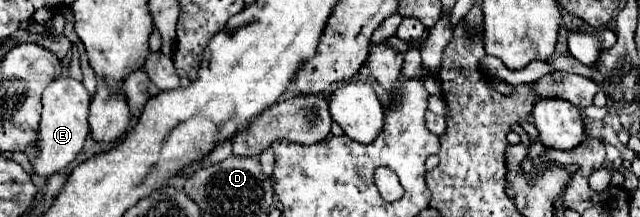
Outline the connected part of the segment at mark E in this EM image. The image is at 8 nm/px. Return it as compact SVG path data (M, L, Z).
M68 76L56 78L42 94L42 120L40 120L40 140L38 140L38 152L30 154L28 160L36 168L36 174L50 176L64 166L68 166L76 154L82 150L84 140L88 136L88 106L90 106L90 94L82 86L82 82L76 82Z

